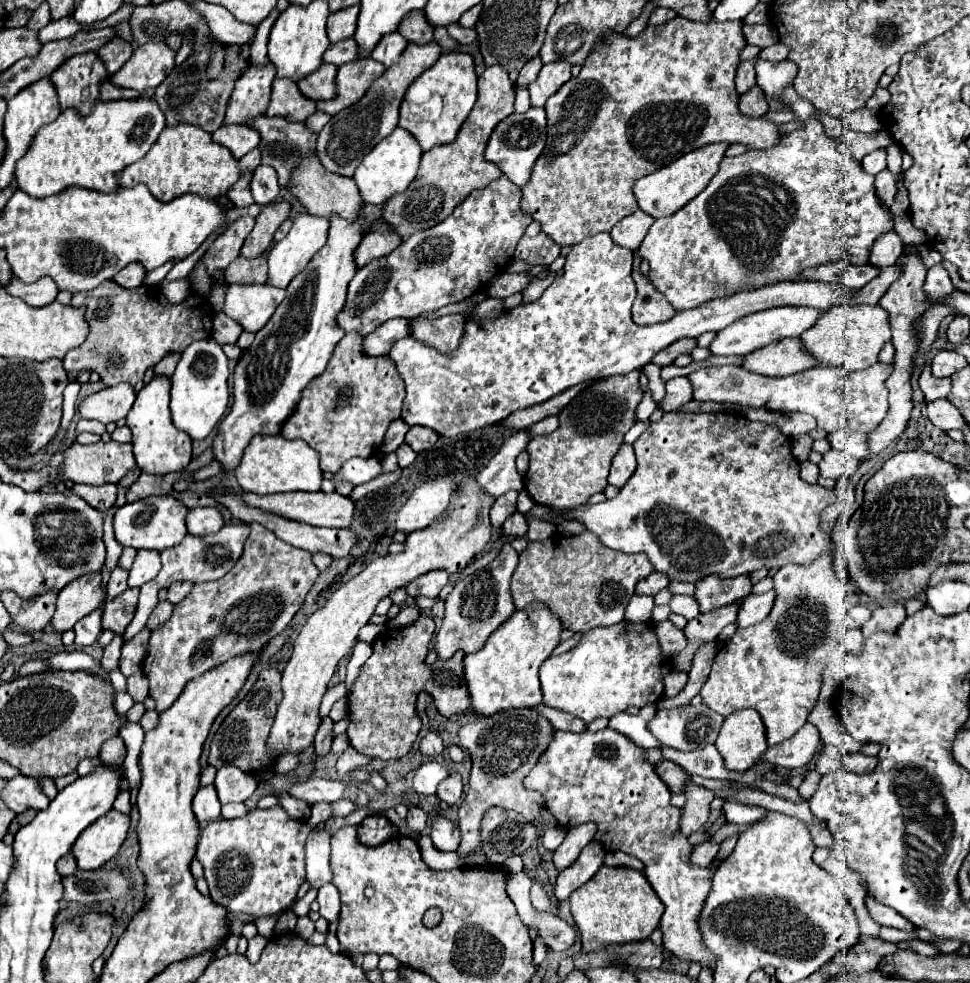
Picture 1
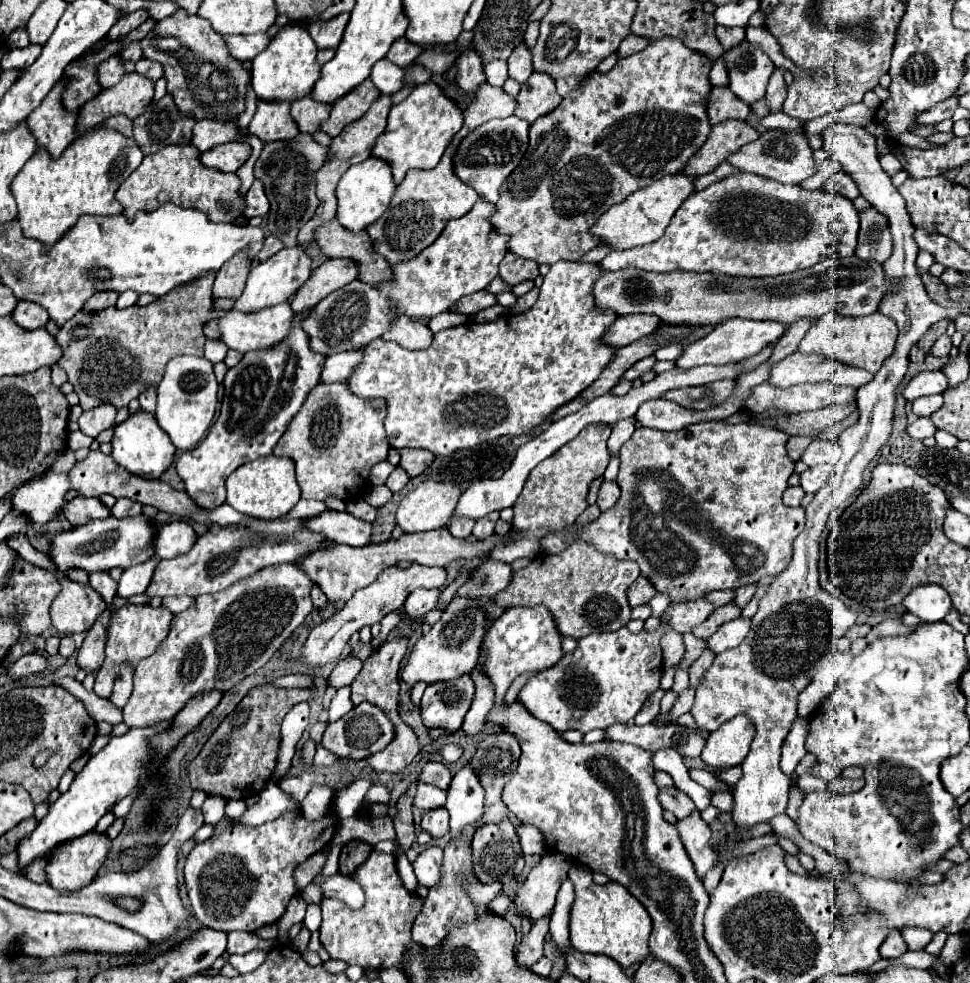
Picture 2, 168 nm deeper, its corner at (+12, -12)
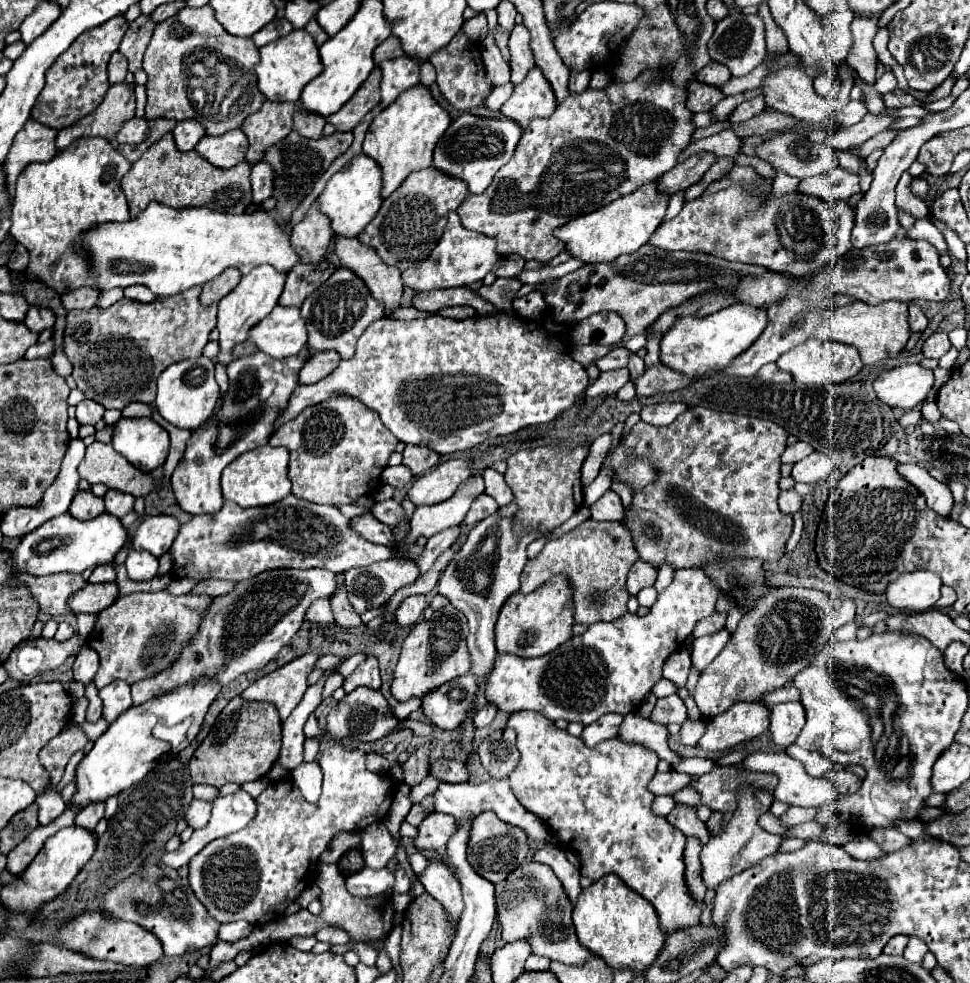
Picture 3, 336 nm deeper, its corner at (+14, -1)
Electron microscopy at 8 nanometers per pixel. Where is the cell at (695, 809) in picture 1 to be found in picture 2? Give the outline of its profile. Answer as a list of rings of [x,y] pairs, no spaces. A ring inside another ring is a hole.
[[[700,813],[690,815],[688,819],[682,819],[676,823],[676,829],[682,837],[682,843],[694,863],[696,875],[704,879],[704,875],[714,867],[716,863],[716,851],[710,847],[710,837],[712,831],[710,827],[702,821]]]

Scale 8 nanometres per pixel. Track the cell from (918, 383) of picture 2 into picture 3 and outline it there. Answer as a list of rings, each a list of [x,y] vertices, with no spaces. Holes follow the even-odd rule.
[[[904,364],[886,370],[874,382],[874,390],[882,402],[898,408],[914,408],[934,386],[934,372],[920,364]]]

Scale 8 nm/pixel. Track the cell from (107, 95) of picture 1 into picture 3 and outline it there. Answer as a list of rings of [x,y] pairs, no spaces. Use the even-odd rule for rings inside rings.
[[[132,118],[132,120],[126,120],[126,124],[122,124],[116,140],[128,142],[128,144],[140,144],[146,138],[146,132],[148,132],[146,120],[144,118]]]

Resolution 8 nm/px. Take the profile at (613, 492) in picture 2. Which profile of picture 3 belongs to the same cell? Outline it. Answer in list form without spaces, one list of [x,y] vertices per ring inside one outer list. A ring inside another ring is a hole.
[[[606,490],[600,500],[590,506],[590,514],[594,520],[616,520],[620,522],[624,516],[624,506],[620,496],[614,490]]]

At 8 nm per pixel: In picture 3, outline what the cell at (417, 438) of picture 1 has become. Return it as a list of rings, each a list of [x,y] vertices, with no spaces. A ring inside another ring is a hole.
[[[410,444],[410,446],[404,448],[404,460],[402,460],[402,464],[408,466],[414,476],[420,476],[428,468],[432,468],[438,462],[438,458],[440,458],[438,452],[434,452],[430,448],[422,448],[422,446],[414,448],[414,444]]]

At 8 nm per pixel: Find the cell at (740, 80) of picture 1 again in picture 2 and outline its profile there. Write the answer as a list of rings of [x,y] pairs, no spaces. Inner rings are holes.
[[[714,87],[708,97],[706,111],[708,111],[710,123],[718,125],[728,119],[744,121],[750,113],[750,107],[742,99],[736,99],[736,95],[732,95],[728,87]]]

